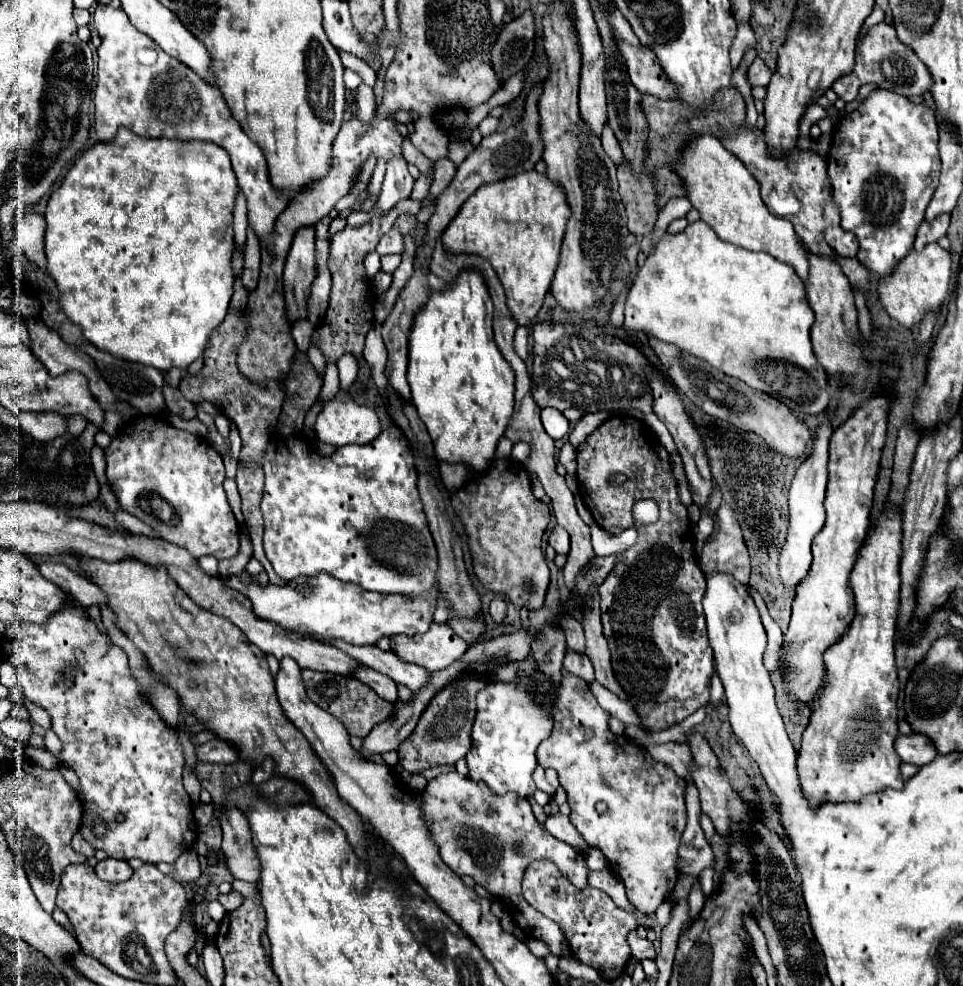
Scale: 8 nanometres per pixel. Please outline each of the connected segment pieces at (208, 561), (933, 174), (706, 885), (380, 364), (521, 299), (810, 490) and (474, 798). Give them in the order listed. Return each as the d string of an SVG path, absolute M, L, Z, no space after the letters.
M202 556L198 560L200 568L206 572L206 574L212 574L212 576L218 576L218 560L214 556Z
M878 88L858 110L838 122L826 162L834 202L842 216L840 226L860 242L856 258L878 278L890 276L914 248L916 230L924 222L924 210L940 176L934 110Z
M706 868L700 872L700 886L702 886L702 892L704 896L708 898L712 892L714 892L714 870L712 868Z
M374 324L374 328L366 336L366 346L364 346L364 360L368 360L368 366L372 366L372 378L378 386L378 390L384 394L388 386L388 378L384 376L384 368L388 362L388 352L380 336L380 324Z
M528 170L480 186L452 218L442 240L448 252L488 258L502 280L514 320L518 326L530 326L554 280L568 218L570 206L564 188L546 174Z
M824 422L818 426L816 438L814 438L814 446L812 452L808 456L808 460L804 460L800 464L800 468L796 470L796 476L792 480L790 486L790 496L788 496L788 508L790 508L790 524L788 524L788 536L786 536L786 544L780 552L780 576L786 588L794 588L798 586L798 582L806 576L810 562L812 562L812 552L810 552L810 544L812 538L824 528L826 522L826 512L824 512L824 494L826 494L826 484L828 484L828 472L826 472L826 462L828 462L828 440L832 434L832 426L830 422Z
M456 770L440 774L428 782L422 792L422 810L422 818L426 820L432 840L440 850L440 858L458 876L474 878L476 884L484 886L494 898L514 910L514 914L520 914L520 928L532 938L546 942L550 952L560 956L564 934L556 922L548 920L524 900L520 890L522 874L530 862L546 858L552 860L576 888L586 888L588 868L584 858L538 824L528 800L520 800L516 794L492 796L484 784L462 778Z

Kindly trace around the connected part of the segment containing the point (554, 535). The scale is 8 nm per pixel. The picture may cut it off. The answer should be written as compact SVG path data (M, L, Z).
M556 526L556 528L550 532L548 542L550 542L550 546L552 546L558 554L568 554L570 536L568 536L568 532L566 532L562 526Z

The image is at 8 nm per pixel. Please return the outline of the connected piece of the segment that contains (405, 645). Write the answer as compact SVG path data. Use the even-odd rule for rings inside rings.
M430 624L426 634L416 636L392 636L392 652L404 662L420 664L430 672L448 668L468 650L468 644L458 638L448 624Z

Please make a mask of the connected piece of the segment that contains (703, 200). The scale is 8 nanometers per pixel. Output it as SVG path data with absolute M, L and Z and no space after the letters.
M700 136L700 140L684 152L684 164L680 164L676 172L684 180L688 200L692 200L692 206L700 212L700 218L710 224L722 240L752 252L766 252L776 260L790 264L802 282L808 282L808 250L800 242L792 222L768 212L760 196L760 184L746 170L746 166L722 146L720 140L714 136Z

